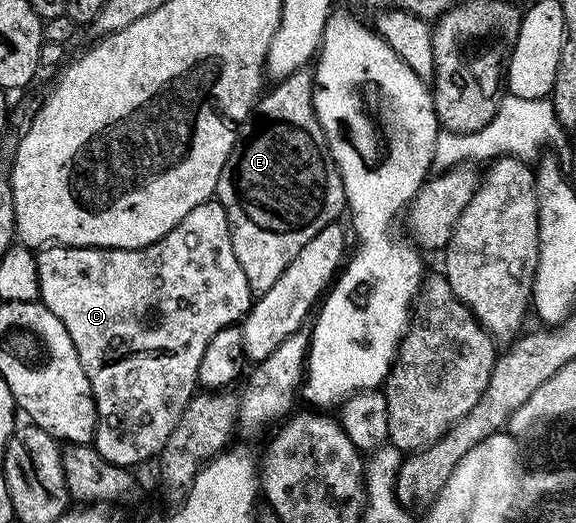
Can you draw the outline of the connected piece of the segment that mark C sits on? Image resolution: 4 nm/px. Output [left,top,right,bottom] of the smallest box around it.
[35,201,252,469]

